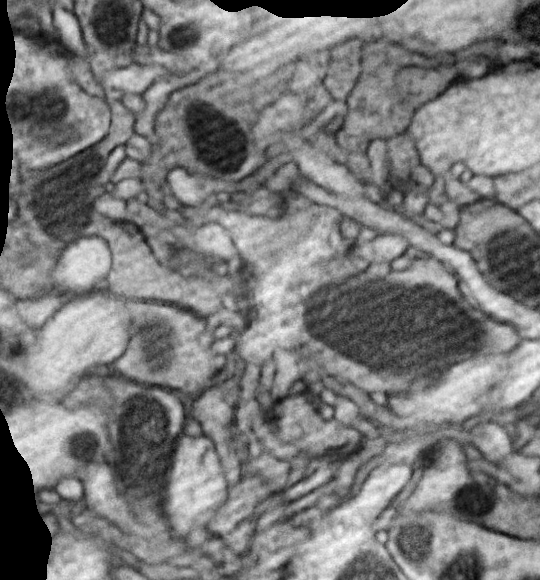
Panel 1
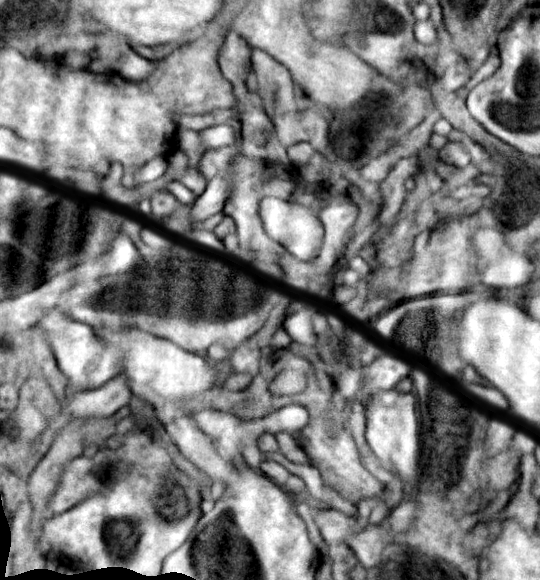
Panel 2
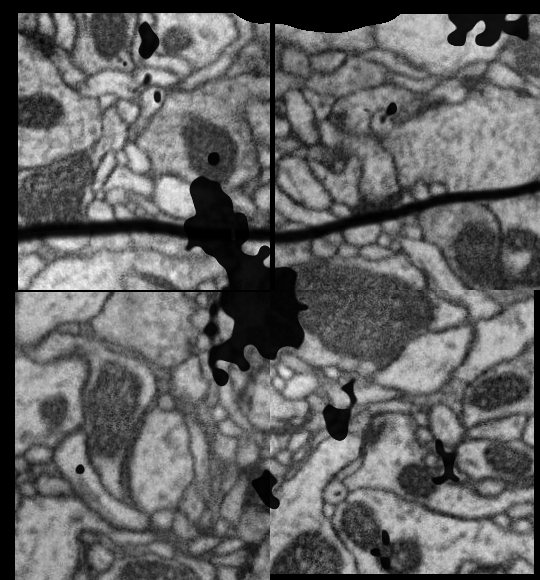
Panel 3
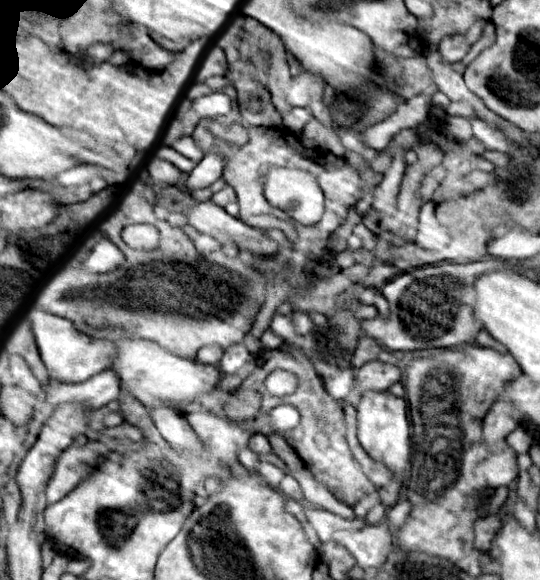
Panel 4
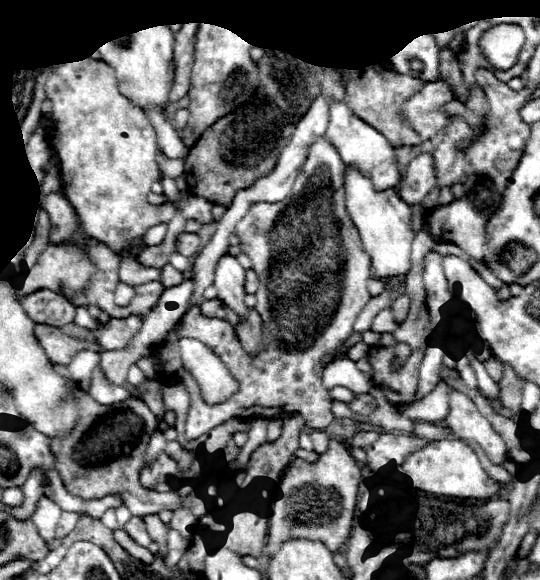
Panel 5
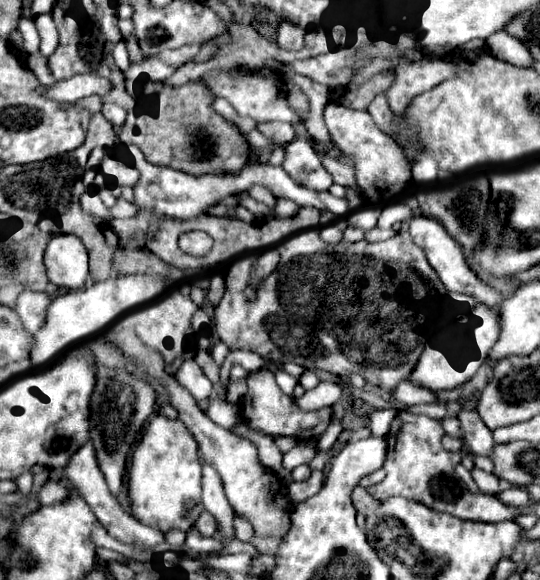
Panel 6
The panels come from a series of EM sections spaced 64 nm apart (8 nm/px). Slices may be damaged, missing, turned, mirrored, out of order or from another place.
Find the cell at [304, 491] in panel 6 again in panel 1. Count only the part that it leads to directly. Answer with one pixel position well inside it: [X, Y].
[310, 519]

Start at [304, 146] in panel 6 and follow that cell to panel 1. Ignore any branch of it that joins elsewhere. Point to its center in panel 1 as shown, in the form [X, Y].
[315, 167]

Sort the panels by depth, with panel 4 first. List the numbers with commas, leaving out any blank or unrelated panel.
4, 2, 5, 1, 3, 6

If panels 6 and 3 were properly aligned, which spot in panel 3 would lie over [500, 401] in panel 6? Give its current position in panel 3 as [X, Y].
[478, 403]

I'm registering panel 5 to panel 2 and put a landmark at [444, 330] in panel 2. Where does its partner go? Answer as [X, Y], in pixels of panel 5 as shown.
[302, 533]

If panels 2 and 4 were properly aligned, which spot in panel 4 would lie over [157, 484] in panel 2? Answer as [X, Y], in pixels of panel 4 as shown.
[149, 477]

